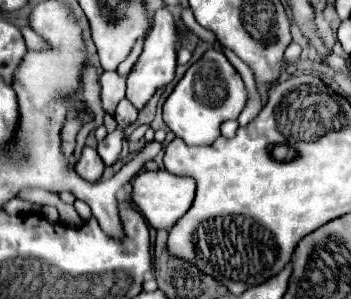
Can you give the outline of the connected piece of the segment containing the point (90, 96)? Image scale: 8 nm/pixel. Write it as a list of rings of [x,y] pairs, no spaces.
[[[86,62],[86,68],[82,70],[80,86],[82,86],[82,98],[84,98],[84,102],[90,106],[90,110],[94,112],[95,116],[94,121],[86,123],[85,126],[83,124],[76,137],[77,144],[74,154],[72,154],[72,158],[68,160],[70,168],[74,168],[74,166],[76,166],[76,160],[78,160],[78,156],[82,153],[87,136],[92,130],[103,125],[103,119],[105,116],[100,98],[100,78],[98,78],[98,70],[96,70],[90,62]]]

